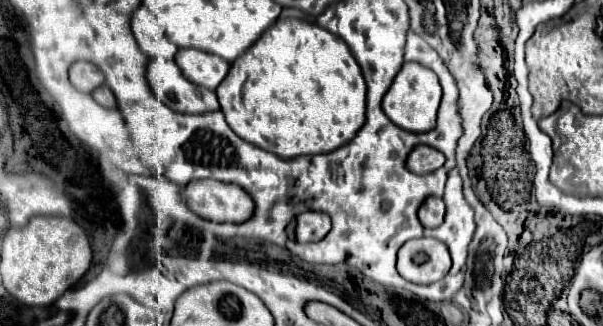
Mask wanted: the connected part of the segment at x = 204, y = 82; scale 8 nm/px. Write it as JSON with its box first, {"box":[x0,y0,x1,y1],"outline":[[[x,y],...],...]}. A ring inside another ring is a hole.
{"box":[176,50,230,90],"outline":[[[178,50],[176,64],[192,84],[208,90],[216,90],[230,70],[228,62],[200,50]]]}

